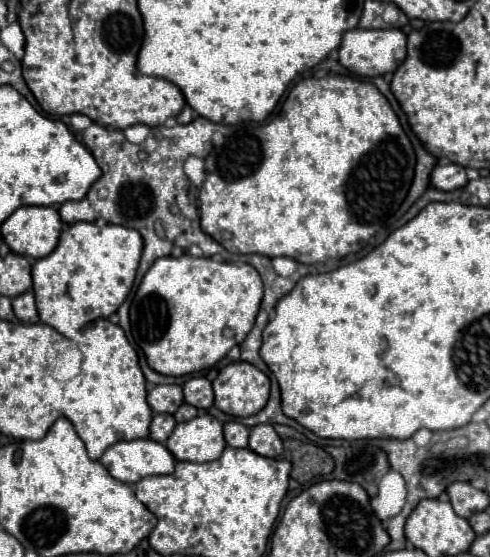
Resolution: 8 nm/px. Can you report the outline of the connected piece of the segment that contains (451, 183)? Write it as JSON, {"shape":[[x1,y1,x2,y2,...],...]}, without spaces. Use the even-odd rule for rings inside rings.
{"shape":[[437,164,431,172,431,186,437,190,457,190,467,184,465,168,459,164]]}

